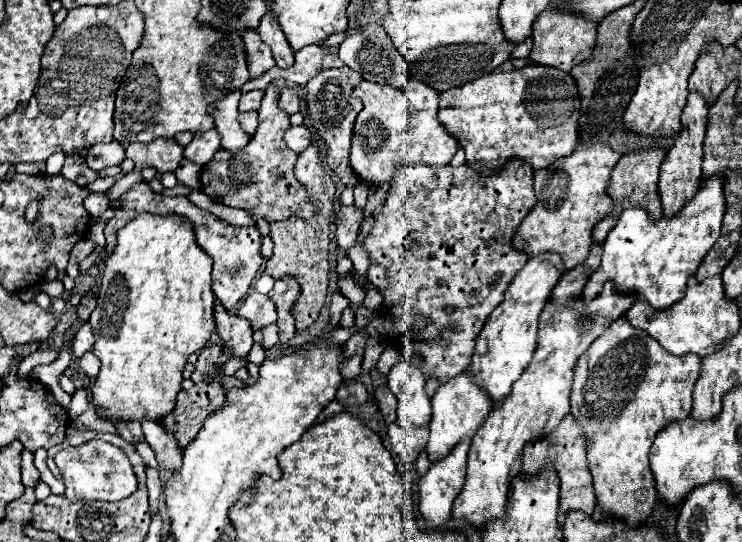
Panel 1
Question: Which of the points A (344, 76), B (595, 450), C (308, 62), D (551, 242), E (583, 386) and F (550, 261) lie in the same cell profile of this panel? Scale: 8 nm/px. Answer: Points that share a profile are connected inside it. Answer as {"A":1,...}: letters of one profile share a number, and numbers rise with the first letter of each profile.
{"A":1,"B":2,"C":3,"D":4,"E":2,"F":5}

